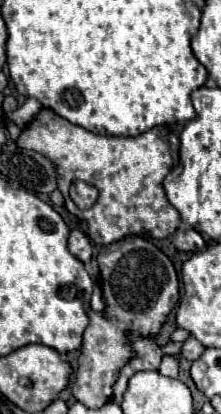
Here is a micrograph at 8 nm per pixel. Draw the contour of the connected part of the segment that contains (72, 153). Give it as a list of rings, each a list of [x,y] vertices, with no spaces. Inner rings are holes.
[[[41,109],[35,119],[29,121],[21,131],[17,145],[43,153],[57,165],[59,191],[65,197],[65,207],[75,217],[87,221],[89,237],[97,245],[109,245],[129,235],[165,239],[177,231],[181,217],[165,197],[163,179],[179,163],[181,143],[177,137],[169,135],[165,127],[153,127],[137,137],[95,135],[79,125],[65,121],[51,109]],[[75,179],[85,181],[99,191],[99,197],[91,209],[81,211],[71,201],[69,187]]]

